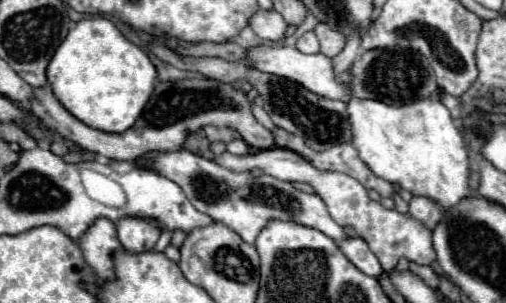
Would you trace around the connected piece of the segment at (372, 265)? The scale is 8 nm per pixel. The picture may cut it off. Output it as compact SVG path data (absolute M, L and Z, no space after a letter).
M351 237L343 243L339 243L339 247L343 249L345 257L365 275L379 279L383 275L383 267L379 263L379 259L375 257L375 253L371 253L369 245L361 239L361 237Z

